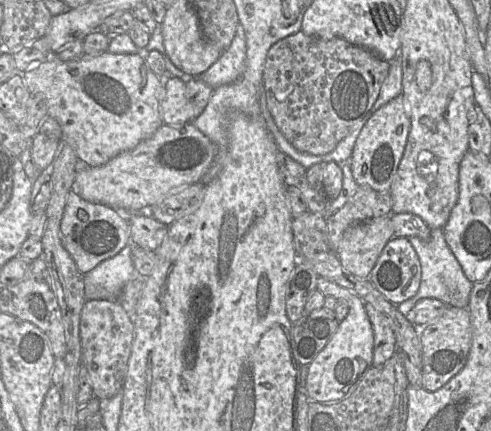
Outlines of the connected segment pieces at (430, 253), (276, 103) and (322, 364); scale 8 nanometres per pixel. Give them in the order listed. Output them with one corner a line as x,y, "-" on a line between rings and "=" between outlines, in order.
440,228
431,229
430,237
426,241
415,236
406,238
418,255
421,265
421,281
416,295
397,305
398,310
407,316
416,303
425,298
435,298
449,306
467,308
474,283
465,276
459,262
446,243
443,230
=
299,31
269,49
263,68
263,94
286,140
300,152
324,155
371,109
389,66
388,61
342,38
321,39
=
320,276
317,290
325,296
345,301
349,312
339,323
331,340
308,366
306,394
310,400
319,403
339,402
353,393
367,370
373,366
374,331
365,310
365,302
355,293

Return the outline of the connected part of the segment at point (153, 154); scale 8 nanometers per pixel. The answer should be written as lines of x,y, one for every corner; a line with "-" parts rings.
192,123
183,125
162,124
149,138
141,141
135,148
123,152
104,165
86,167
76,172
71,191
92,203
107,205
117,211
145,212
162,198
181,192
186,187
198,183
217,154
215,144

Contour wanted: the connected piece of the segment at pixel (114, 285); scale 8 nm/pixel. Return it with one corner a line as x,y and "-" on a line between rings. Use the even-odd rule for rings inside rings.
130,243
115,256
102,261
84,275
86,300
116,300
123,287
134,279

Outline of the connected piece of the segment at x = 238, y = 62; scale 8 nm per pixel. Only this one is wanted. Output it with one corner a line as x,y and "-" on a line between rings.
238,26
231,45
197,78
212,88
238,80
245,69
246,39
242,26

